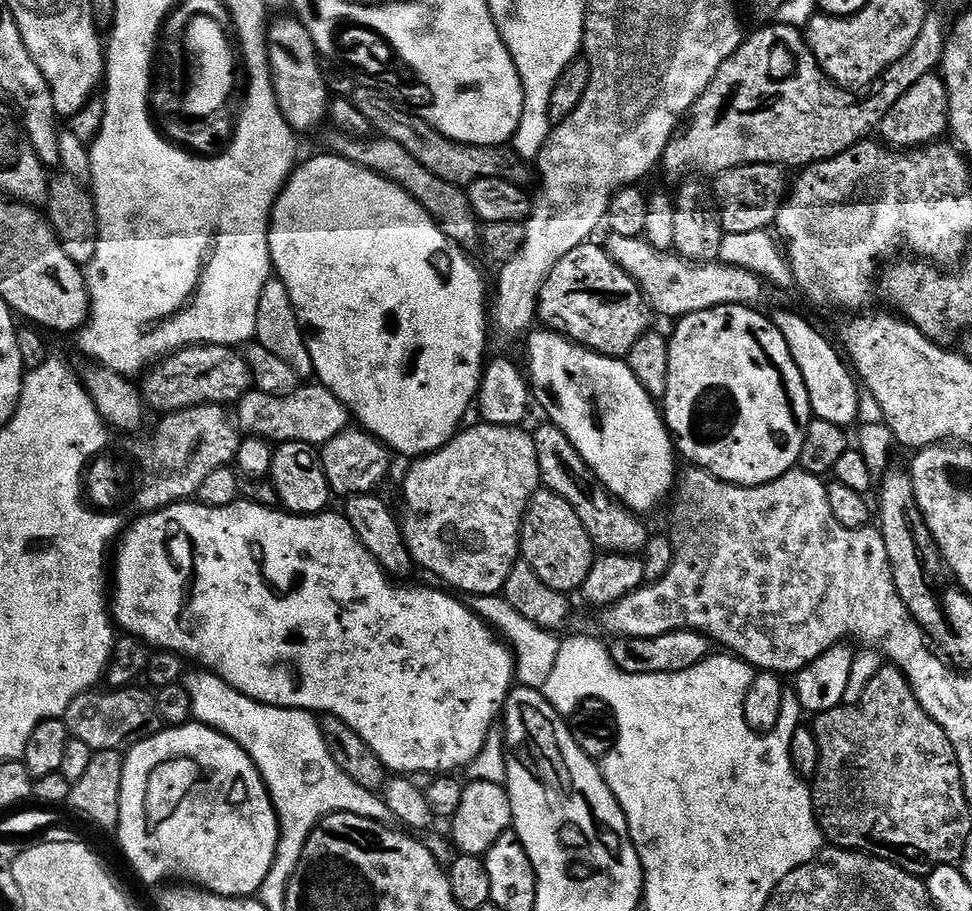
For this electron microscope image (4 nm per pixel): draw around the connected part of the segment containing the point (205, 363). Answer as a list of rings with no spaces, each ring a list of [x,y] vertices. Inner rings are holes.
[[[194,344],[190,348],[182,348],[151,365],[143,373],[144,381],[138,384],[139,393],[143,396],[145,405],[151,411],[153,408],[154,411],[160,412],[159,414],[181,412],[199,404],[235,405],[253,387],[253,371],[249,368],[247,359],[236,352],[239,351],[235,347],[222,344]]]

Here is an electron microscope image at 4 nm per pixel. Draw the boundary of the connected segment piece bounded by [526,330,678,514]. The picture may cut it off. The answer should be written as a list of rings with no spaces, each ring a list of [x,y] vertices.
[[[539,330],[531,333],[533,344],[532,351],[528,354],[528,382],[530,385],[531,395],[538,403],[544,407],[544,412],[549,416],[547,418],[553,425],[556,425],[564,432],[566,438],[572,443],[578,454],[584,459],[588,465],[588,471],[598,481],[599,487],[604,490],[612,498],[619,502],[629,513],[642,514],[640,512],[648,512],[651,508],[656,508],[660,503],[669,499],[670,493],[675,489],[678,483],[678,467],[676,468],[676,460],[678,461],[678,449],[674,443],[673,433],[668,433],[668,428],[664,425],[664,420],[660,417],[660,412],[656,409],[657,403],[643,388],[641,382],[634,376],[628,363],[623,359],[614,356],[602,356],[598,352],[591,351],[571,340],[567,336],[561,336],[559,333],[551,330]]]

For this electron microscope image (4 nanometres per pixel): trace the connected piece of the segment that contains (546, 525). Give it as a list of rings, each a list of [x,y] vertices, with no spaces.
[[[539,490],[533,494],[524,515],[520,534],[520,556],[550,590],[572,594],[572,591],[575,593],[582,588],[590,574],[594,547],[570,502],[554,492]]]

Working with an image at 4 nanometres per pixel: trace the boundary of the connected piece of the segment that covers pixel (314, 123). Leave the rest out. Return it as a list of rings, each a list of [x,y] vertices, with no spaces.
[[[299,18],[276,20],[267,29],[269,70],[272,72],[272,84],[276,91],[278,106],[288,120],[293,132],[303,134],[312,132],[320,123],[325,123],[329,115],[330,95],[328,84],[324,81],[324,72],[320,69],[322,57],[314,46],[314,38],[306,30]]]

